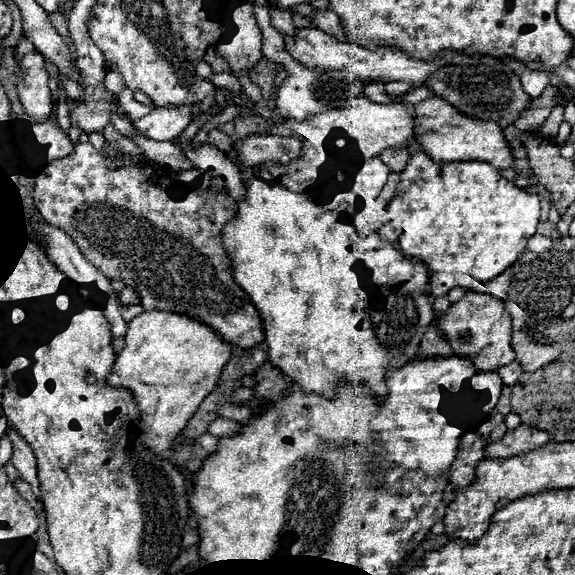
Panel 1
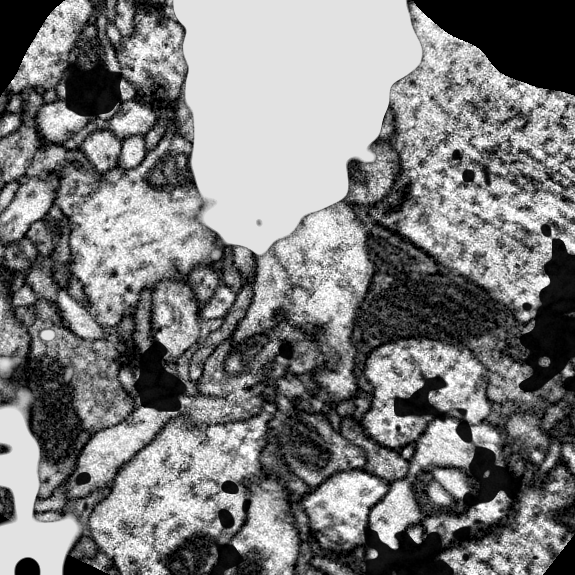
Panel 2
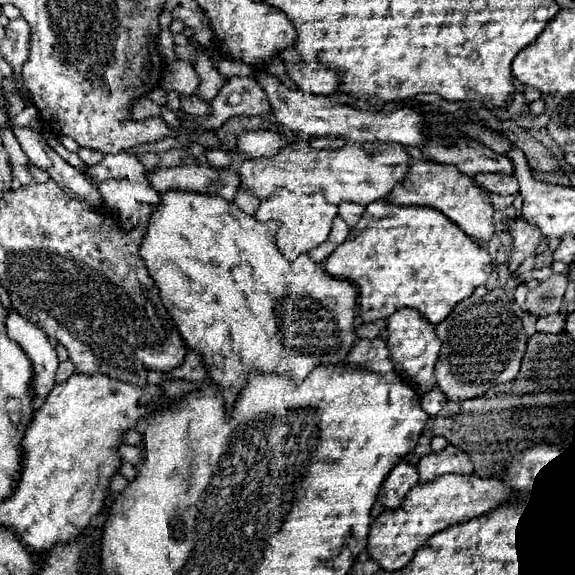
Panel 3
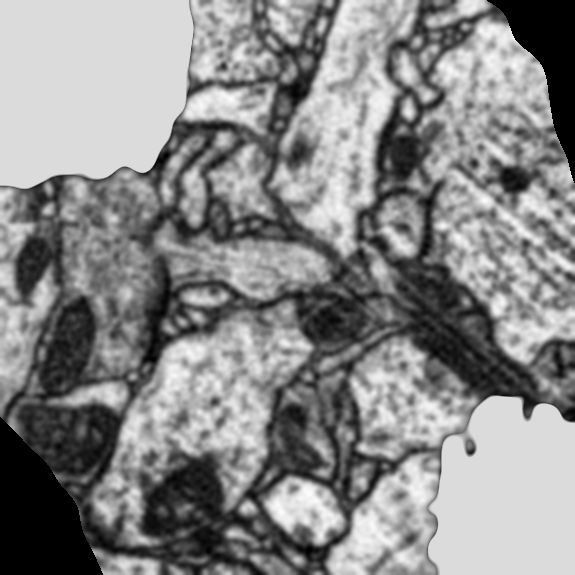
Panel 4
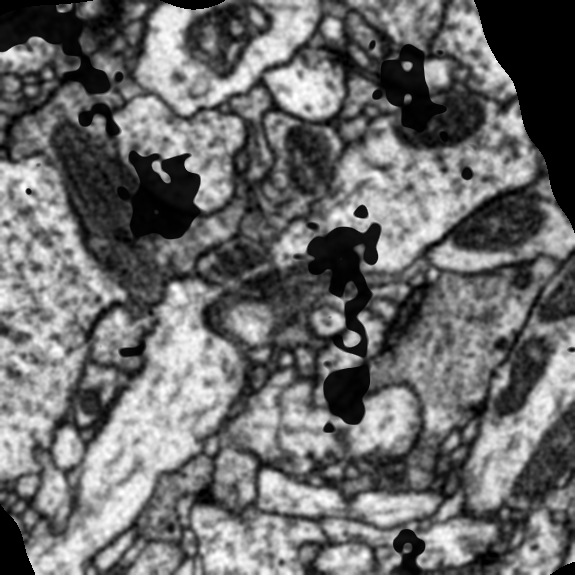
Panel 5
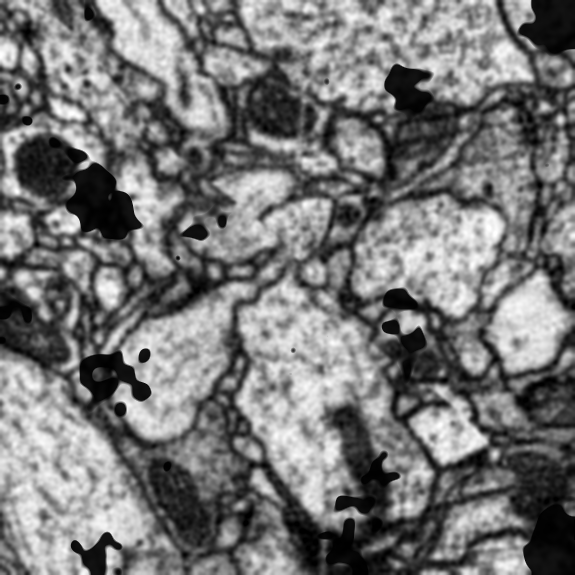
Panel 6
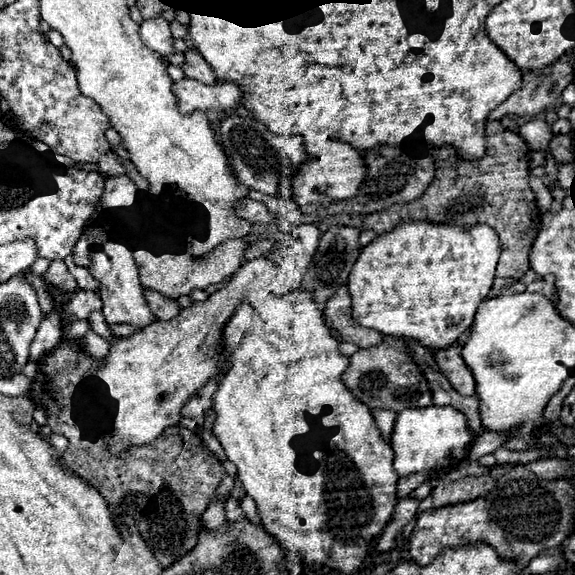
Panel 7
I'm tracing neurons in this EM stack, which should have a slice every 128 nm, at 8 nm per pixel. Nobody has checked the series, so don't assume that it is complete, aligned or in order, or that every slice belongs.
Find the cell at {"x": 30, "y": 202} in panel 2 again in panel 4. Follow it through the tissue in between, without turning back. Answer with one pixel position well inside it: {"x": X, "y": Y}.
{"x": 252, "y": 107}

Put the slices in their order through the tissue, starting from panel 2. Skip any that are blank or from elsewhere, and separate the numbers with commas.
2, 5, 4, 7, 6, 1, 3

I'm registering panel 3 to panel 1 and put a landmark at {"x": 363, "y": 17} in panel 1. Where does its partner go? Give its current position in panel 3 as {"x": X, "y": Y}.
{"x": 318, "y": 64}

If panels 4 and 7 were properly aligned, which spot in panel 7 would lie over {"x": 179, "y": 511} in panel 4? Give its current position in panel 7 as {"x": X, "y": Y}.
{"x": 360, "y": 535}

